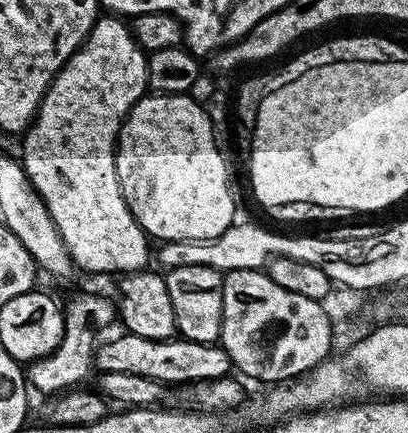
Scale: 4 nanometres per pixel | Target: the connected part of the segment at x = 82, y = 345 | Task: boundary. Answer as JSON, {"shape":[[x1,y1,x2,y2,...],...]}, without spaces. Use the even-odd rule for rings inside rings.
{"shape":[[91,294,88,298,83,298,80,302,66,303,65,306,65,325,63,327,63,339,58,348,49,356,38,358,37,361,30,363,26,367,25,377,32,391,40,390,43,396,51,396,56,393,55,386,59,388,75,388,90,376,93,371,95,351,95,330,102,326,107,326,117,318,117,306,114,301,106,302,103,298]]}

